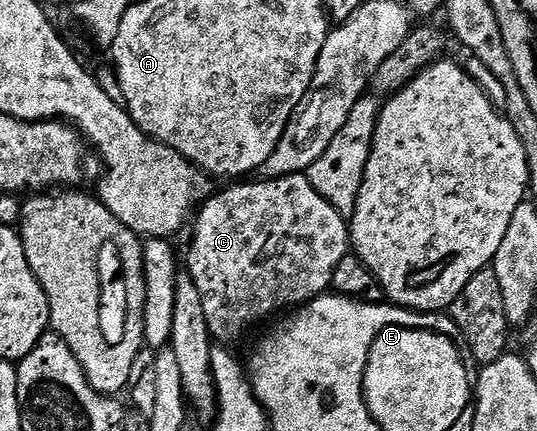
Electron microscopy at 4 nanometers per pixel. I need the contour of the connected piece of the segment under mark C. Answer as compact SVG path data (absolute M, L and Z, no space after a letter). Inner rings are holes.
M296 172L290 176L260 179L254 184L245 184L249 182L234 183L237 184L234 188L229 188L226 192L211 197L206 202L201 217L197 220L197 260L201 263L202 274L205 275L205 284L203 283L203 292L207 297L205 313L207 314L210 333L214 337L225 336L228 332L241 332L244 328L249 328L252 324L257 324L260 320L275 315L276 312L282 311L281 313L284 313L286 310L296 309L298 306L308 304L310 300L316 300L322 294L328 293L333 283L336 267L351 252L351 228L346 217L341 216L339 210L335 210L335 206L331 206L331 202L327 202L327 198L323 198L323 194L319 194L319 190L315 190L315 186L309 181L308 175Z

